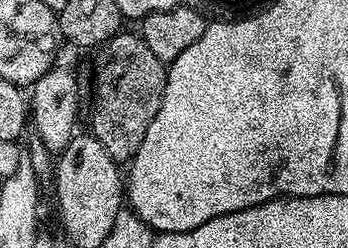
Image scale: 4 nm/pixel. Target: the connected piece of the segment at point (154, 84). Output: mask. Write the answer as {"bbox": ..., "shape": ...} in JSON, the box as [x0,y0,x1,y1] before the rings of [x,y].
{"bbox":[93,31,166,163],"shape":[[[122,31],[113,36],[106,45],[96,50],[97,58],[93,61],[93,136],[107,147],[107,155],[118,163],[128,163],[143,144],[143,135],[147,135],[147,127],[151,127],[151,119],[155,119],[155,111],[163,103],[165,90],[166,62],[155,59],[151,47],[136,32]]]}

